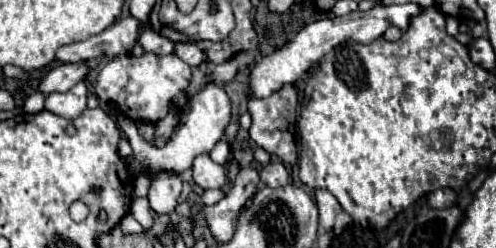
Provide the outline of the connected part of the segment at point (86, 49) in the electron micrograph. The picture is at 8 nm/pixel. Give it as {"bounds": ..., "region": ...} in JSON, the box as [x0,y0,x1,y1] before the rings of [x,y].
{"bounds":[56,16,150,62],"region":[[[134,16],[122,18],[118,22],[114,22],[110,28],[106,28],[104,32],[82,40],[82,42],[74,42],[68,46],[62,46],[56,54],[56,58],[60,62],[84,62],[84,60],[94,60],[100,56],[122,56],[128,54],[134,44],[140,38],[140,32],[144,28],[150,28],[148,22],[142,22]]]}

